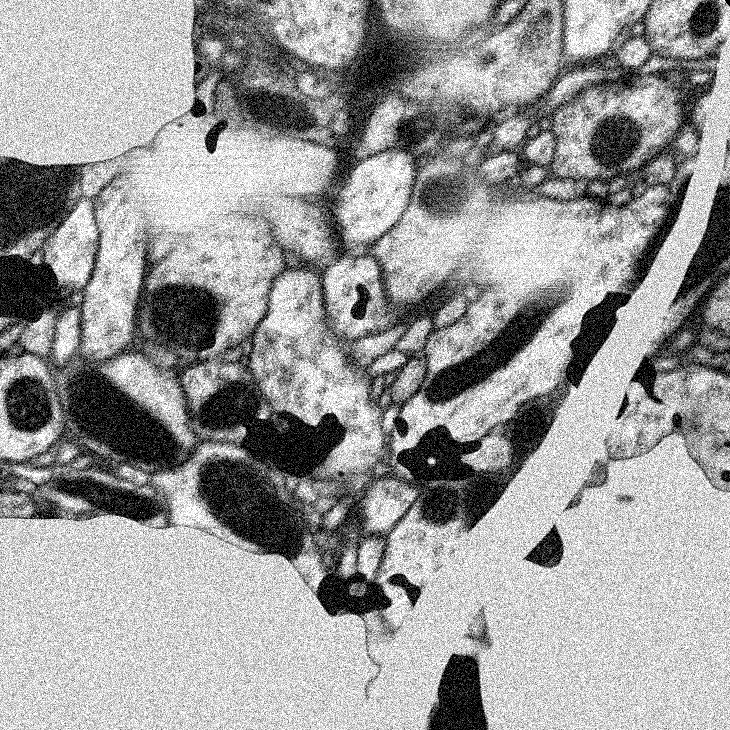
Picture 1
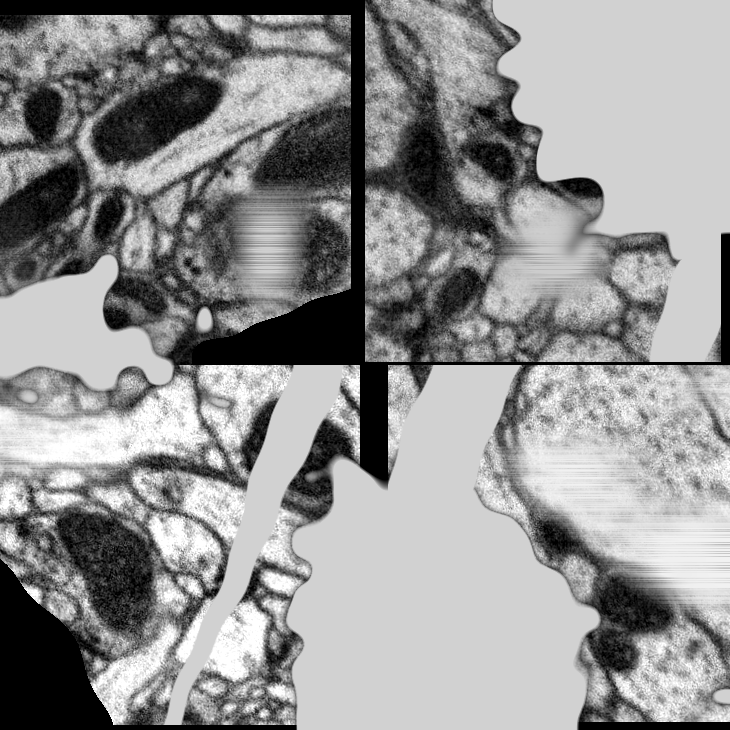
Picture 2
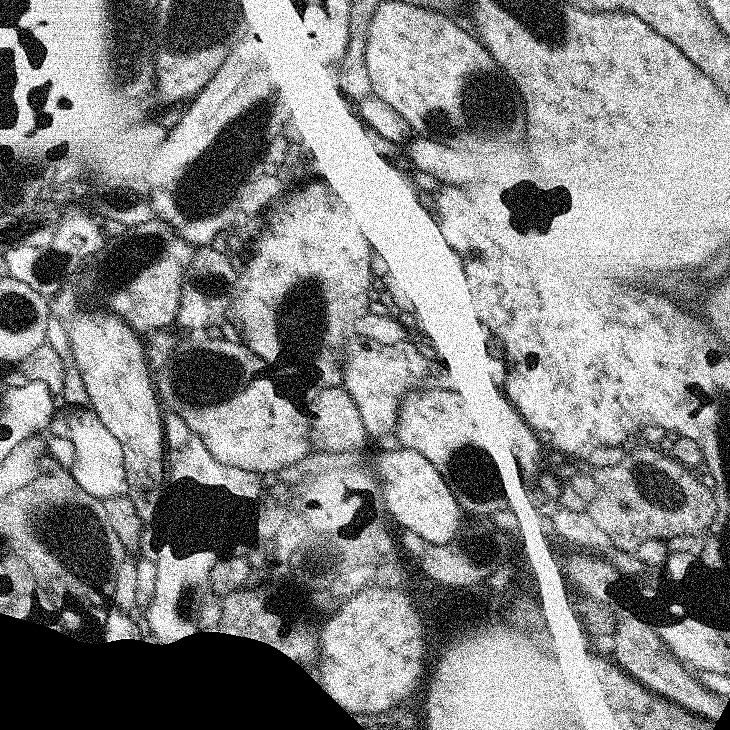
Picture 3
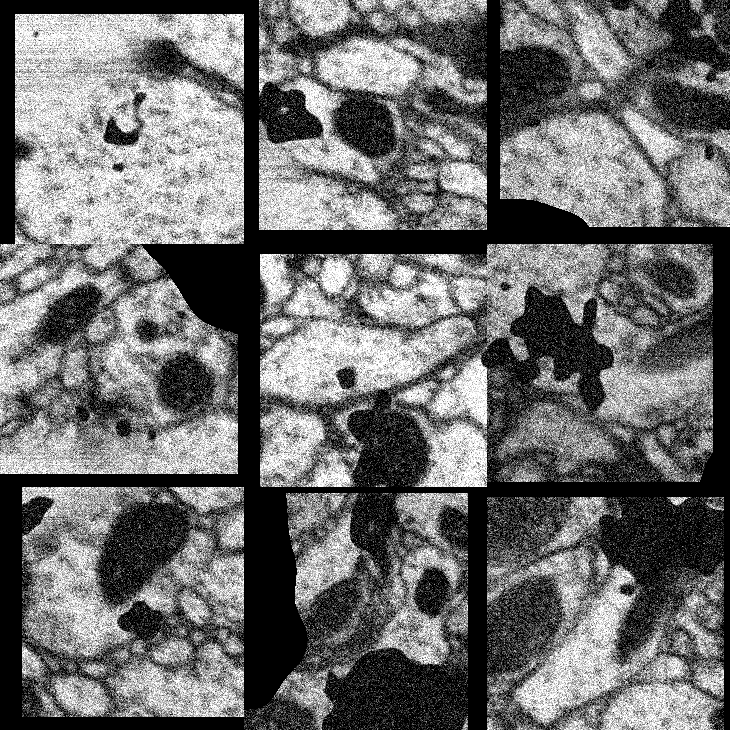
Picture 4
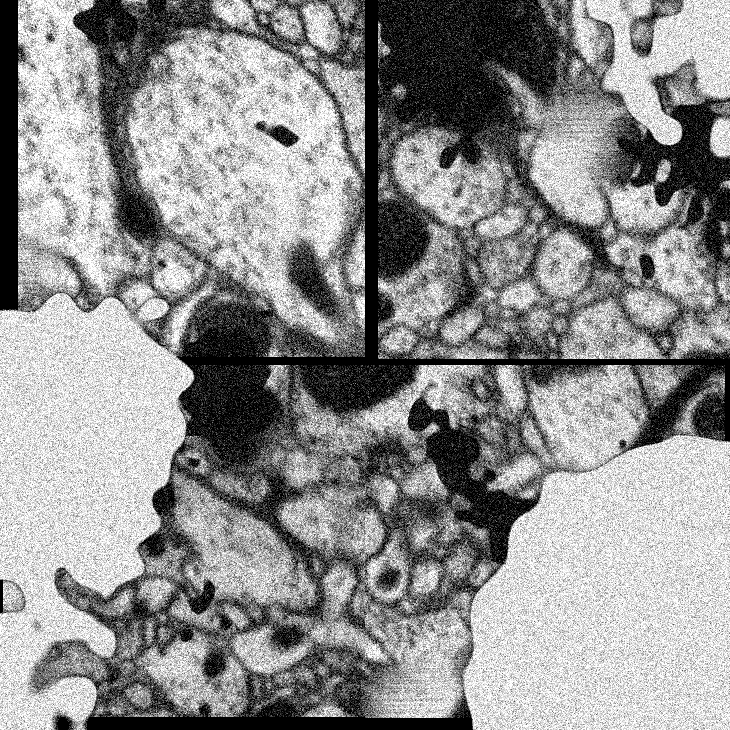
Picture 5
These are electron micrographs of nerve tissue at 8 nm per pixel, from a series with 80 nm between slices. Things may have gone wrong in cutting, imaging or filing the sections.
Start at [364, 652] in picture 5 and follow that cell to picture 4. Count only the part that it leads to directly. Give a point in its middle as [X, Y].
[429, 574]

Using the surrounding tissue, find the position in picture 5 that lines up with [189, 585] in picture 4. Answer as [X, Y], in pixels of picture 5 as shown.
[718, 316]

